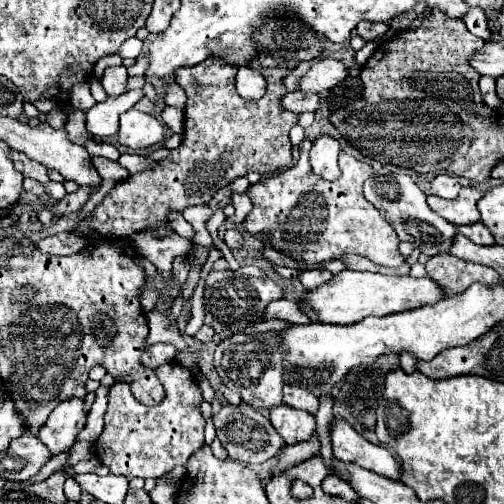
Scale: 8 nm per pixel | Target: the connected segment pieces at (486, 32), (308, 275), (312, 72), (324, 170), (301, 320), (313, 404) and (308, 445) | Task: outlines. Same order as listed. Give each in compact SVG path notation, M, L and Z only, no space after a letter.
M470 9L468 15L464 15L464 23L474 35L482 37L484 41L492 39L492 29L488 27L488 17L482 9Z
M316 269L316 271L302 271L300 273L300 281L304 285L306 291L312 291L312 289L318 289L320 285L328 283L332 279L332 273L326 271L326 269Z
M336 59L314 61L308 73L298 81L298 91L320 93L324 89L332 89L348 77L348 69Z
M320 135L312 149L310 149L310 167L316 175L320 175L322 179L338 179L340 169L338 169L338 153L340 153L340 145L336 139L328 137L328 135Z
M278 299L272 301L266 311L264 311L264 319L284 319L290 321L294 325L306 325L310 323L310 319L300 311L300 307L296 305L296 301L288 301L288 299Z
M286 385L284 387L282 403L296 407L296 409L304 409L312 415L316 415L316 411L318 411L318 397L314 393L310 393L306 387L298 387L298 385Z
M314 433L308 441L304 443L298 443L298 445L286 445L286 449L282 449L282 453L278 455L278 461L276 465L272 467L270 471L270 477L294 467L294 465L300 465L304 461L308 461L310 457L318 455L320 453L320 435Z

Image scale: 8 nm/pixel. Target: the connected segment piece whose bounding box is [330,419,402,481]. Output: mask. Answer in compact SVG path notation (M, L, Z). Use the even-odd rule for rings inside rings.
M340 419L334 421L330 439L332 439L332 449L336 459L356 463L382 477L400 481L402 465L398 463L398 459L390 451L386 451L386 447L366 441L346 421L340 421Z

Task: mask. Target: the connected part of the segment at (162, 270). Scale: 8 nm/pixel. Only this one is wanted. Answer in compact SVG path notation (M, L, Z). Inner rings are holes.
M142 231L142 233L134 233L130 239L134 239L134 247L138 249L138 253L142 253L150 263L156 265L164 283L170 283L172 259L176 255L188 255L188 251L192 249L192 243L176 233L164 239L156 239L152 233Z

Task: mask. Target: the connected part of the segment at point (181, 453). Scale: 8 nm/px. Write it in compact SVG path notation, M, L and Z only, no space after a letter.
M166 363L155 370L166 389L166 397L156 407L134 401L126 383L114 383L108 393L108 411L104 431L94 443L94 453L110 469L110 473L132 477L162 477L172 467L186 463L204 445L204 417L196 409L202 393L188 369L178 363Z

